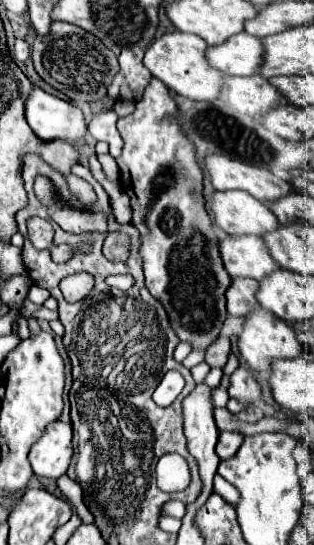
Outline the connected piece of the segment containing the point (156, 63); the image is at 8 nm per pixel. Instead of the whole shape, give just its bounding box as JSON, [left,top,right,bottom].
[143,30,223,100]

